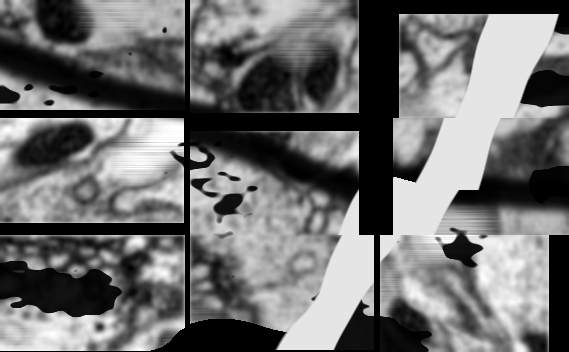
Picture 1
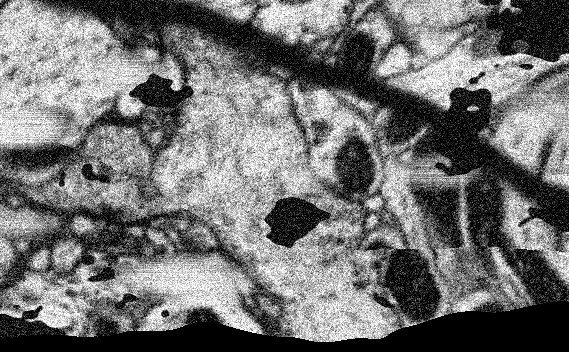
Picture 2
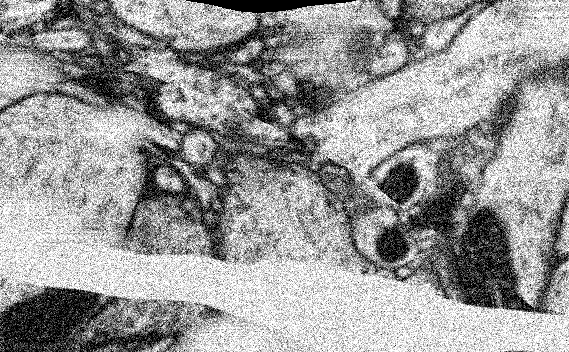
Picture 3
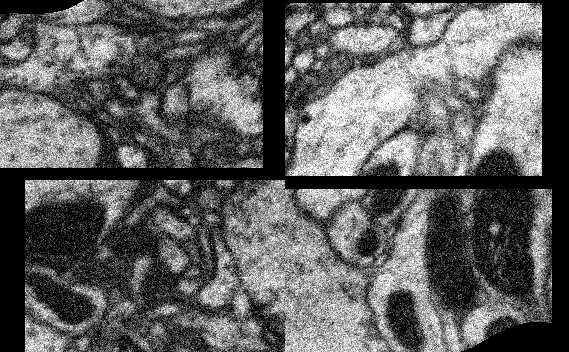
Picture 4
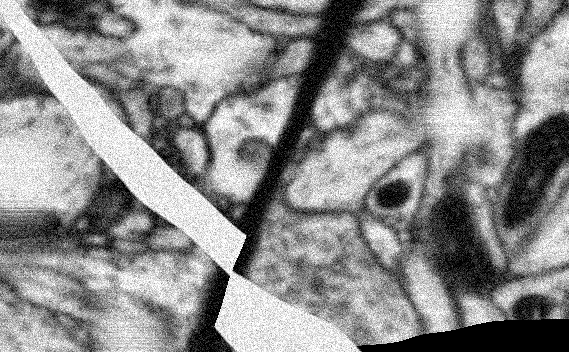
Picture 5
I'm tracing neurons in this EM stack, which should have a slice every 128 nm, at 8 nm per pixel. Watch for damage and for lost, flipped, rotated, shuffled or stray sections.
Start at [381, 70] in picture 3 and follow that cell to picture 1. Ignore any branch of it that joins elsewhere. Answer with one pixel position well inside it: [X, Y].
[405, 67]

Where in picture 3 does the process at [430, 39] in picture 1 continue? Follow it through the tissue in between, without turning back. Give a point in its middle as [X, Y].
[439, 36]

